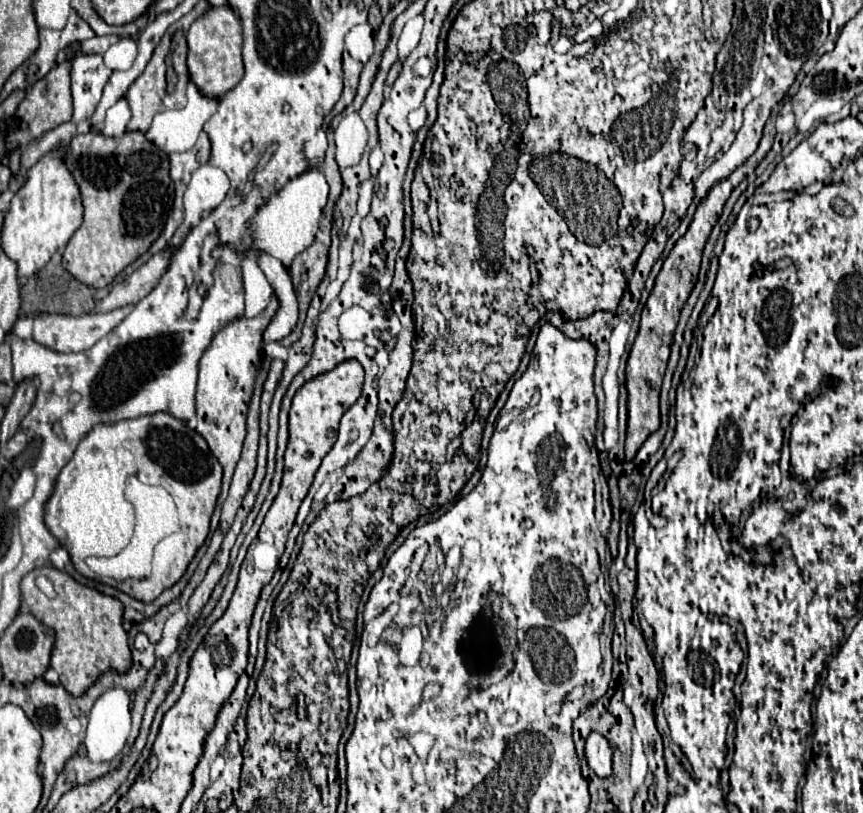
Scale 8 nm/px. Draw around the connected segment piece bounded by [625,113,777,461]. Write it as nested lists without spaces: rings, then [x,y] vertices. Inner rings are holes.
[[[773,113],[765,125],[763,131],[763,139],[757,147],[757,151],[741,165],[737,167],[737,171],[733,171],[733,175],[729,175],[729,179],[725,179],[725,183],[717,183],[717,187],[711,187],[709,195],[705,197],[705,203],[701,203],[697,207],[697,213],[687,229],[687,233],[675,243],[671,255],[665,259],[665,265],[661,269],[661,273],[655,279],[655,287],[645,303],[645,309],[641,313],[641,325],[639,325],[639,333],[635,337],[635,343],[631,347],[629,353],[629,361],[627,361],[627,439],[625,439],[625,459],[631,461],[635,457],[635,453],[639,451],[639,447],[643,445],[643,441],[659,429],[659,389],[661,389],[661,381],[665,375],[665,367],[667,367],[667,359],[669,359],[669,347],[673,343],[673,333],[679,321],[679,313],[681,307],[685,305],[689,297],[689,293],[695,287],[697,281],[697,273],[699,273],[699,265],[701,265],[701,253],[703,247],[707,243],[707,237],[711,233],[711,229],[715,227],[725,201],[729,199],[731,191],[749,175],[755,171],[755,167],[761,163],[761,159],[769,153],[773,139],[775,139],[775,117],[777,113]]]

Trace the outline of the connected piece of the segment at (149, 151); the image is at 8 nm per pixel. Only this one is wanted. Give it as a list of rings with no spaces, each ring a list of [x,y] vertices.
[[[89,131],[85,135],[79,133],[71,139],[63,161],[73,175],[83,201],[83,223],[65,247],[63,267],[87,287],[107,287],[129,263],[133,263],[151,247],[151,243],[161,235],[165,227],[175,195],[173,181],[169,179],[169,157],[153,147],[153,143],[149,143],[141,131],[127,131],[119,139]]]

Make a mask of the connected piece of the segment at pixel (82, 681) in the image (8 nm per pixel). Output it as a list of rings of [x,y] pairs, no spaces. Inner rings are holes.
[[[41,567],[41,569],[33,569],[31,573],[27,573],[21,579],[21,597],[25,605],[29,607],[31,615],[55,631],[51,669],[59,673],[61,685],[71,695],[81,697],[89,689],[93,679],[97,679],[97,675],[101,675],[101,671],[107,671],[109,667],[125,673],[125,669],[129,667],[131,651],[127,645],[127,633],[121,627],[123,607],[119,599],[107,597],[95,589],[79,585],[73,577],[69,577],[65,571],[59,571],[55,567]],[[39,575],[45,575],[53,581],[57,597],[51,599],[39,591],[35,583]]]

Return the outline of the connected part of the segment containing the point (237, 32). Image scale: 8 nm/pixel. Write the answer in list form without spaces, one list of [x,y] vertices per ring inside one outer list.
[[[211,7],[205,15],[201,15],[187,31],[187,67],[191,73],[191,79],[199,87],[201,93],[217,99],[225,95],[225,91],[231,91],[243,75],[243,61],[241,61],[241,23],[239,17],[233,13],[231,7]]]

